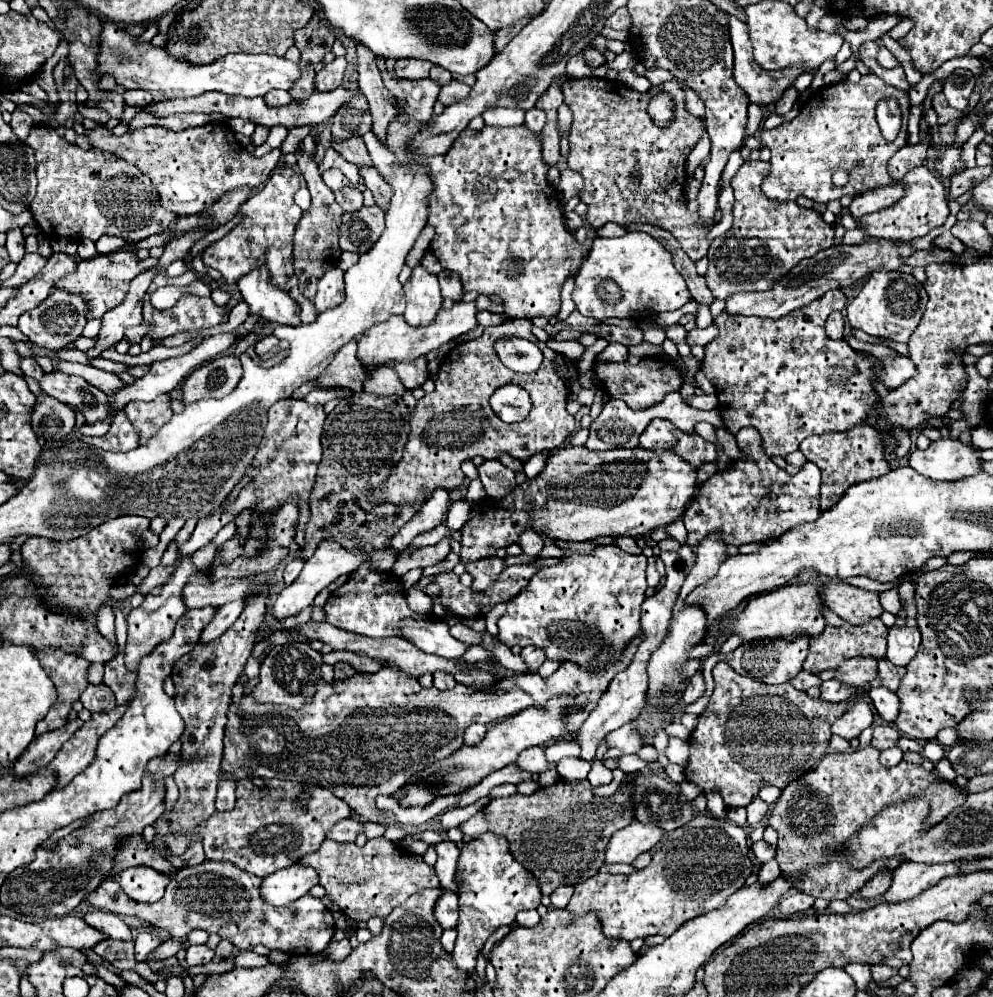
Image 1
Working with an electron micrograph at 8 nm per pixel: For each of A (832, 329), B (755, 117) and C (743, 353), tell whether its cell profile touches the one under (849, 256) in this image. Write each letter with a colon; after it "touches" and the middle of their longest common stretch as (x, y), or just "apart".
A: apart
B: apart
C: touches (785, 314)

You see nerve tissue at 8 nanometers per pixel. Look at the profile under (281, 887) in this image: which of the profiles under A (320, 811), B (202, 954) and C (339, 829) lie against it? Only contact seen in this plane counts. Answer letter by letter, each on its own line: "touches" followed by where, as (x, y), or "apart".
A: touches (278, 869)
B: apart
C: apart

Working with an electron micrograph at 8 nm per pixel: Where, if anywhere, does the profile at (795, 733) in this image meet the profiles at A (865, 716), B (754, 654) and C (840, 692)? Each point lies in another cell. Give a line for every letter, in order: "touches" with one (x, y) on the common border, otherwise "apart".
A: touches (838, 717)
B: touches (713, 679)
C: touches (833, 702)

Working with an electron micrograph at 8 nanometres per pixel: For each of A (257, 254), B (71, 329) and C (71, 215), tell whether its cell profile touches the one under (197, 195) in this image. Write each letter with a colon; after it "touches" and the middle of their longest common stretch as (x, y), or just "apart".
A: touches (268, 178)
B: apart
C: touches (142, 174)

